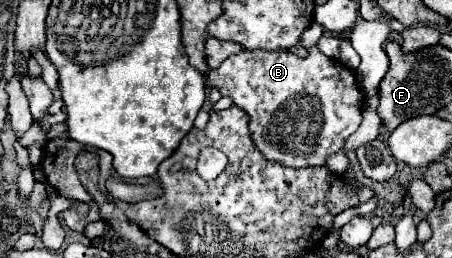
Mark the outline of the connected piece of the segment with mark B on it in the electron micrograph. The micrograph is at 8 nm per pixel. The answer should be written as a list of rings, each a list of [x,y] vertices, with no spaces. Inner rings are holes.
[[[315,44],[307,48],[307,56],[301,58],[291,50],[265,52],[265,50],[243,50],[229,56],[219,68],[209,70],[207,82],[223,96],[231,98],[237,108],[249,116],[249,132],[257,148],[269,162],[277,162],[287,168],[313,168],[325,166],[327,158],[337,154],[345,140],[361,126],[361,112],[365,96],[357,84],[357,74],[345,68],[341,62],[327,58]]]

